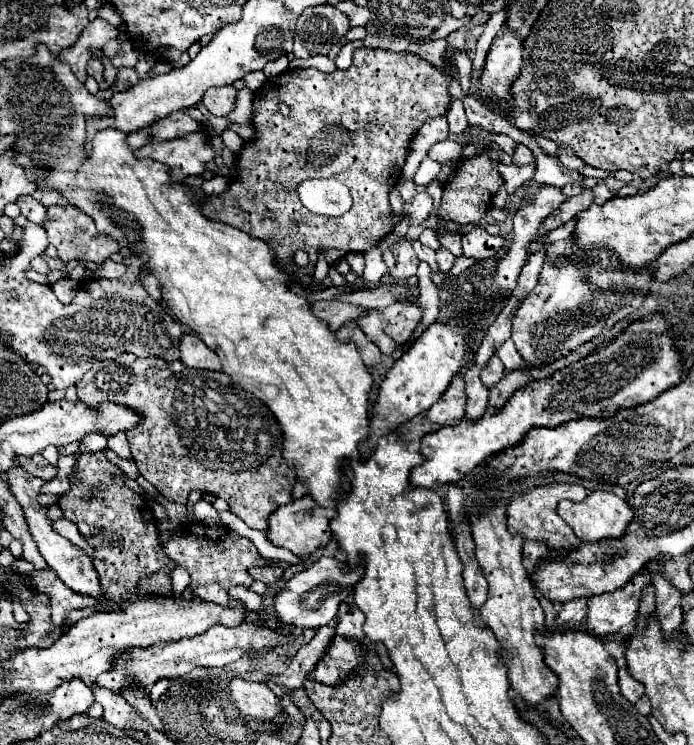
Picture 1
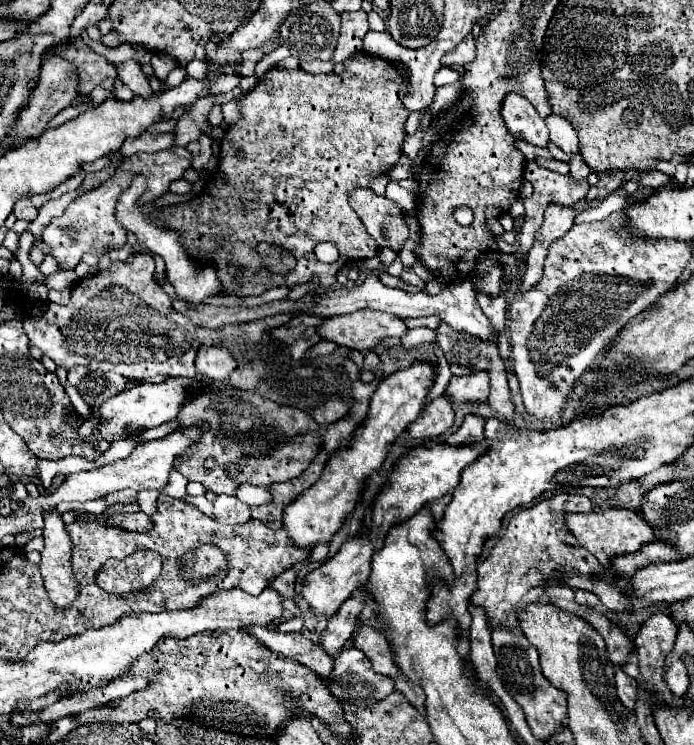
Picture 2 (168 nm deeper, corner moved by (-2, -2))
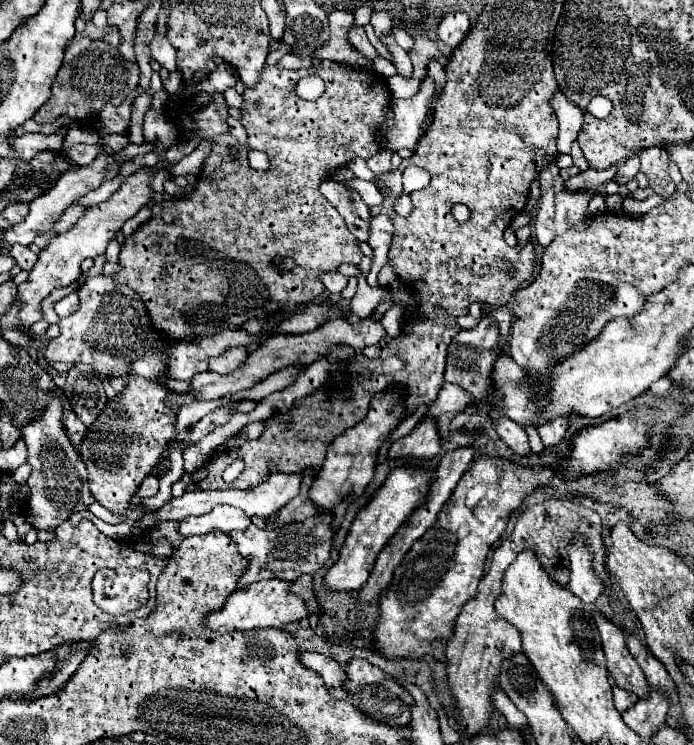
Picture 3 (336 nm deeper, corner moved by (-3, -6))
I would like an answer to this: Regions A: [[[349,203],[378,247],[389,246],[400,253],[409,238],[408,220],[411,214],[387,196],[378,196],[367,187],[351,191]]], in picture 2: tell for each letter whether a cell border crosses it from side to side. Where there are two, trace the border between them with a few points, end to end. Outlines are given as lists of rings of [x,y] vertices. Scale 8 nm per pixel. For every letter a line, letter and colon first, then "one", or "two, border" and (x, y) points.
A: one

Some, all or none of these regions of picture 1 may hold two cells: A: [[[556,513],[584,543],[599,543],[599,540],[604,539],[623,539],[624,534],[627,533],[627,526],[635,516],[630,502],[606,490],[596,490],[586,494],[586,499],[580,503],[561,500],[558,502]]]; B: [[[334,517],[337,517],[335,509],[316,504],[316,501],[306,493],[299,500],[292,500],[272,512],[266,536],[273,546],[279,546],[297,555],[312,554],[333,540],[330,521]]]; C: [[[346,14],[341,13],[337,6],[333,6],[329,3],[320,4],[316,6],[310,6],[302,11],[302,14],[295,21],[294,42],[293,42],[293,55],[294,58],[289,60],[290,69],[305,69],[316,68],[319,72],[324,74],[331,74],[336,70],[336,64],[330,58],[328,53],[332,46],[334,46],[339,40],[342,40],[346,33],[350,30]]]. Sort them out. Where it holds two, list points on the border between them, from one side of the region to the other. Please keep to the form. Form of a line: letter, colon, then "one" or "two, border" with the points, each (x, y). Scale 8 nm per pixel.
A: one
B: one
C: two, border (325, 56), (319, 54), (307, 58), (294, 57)

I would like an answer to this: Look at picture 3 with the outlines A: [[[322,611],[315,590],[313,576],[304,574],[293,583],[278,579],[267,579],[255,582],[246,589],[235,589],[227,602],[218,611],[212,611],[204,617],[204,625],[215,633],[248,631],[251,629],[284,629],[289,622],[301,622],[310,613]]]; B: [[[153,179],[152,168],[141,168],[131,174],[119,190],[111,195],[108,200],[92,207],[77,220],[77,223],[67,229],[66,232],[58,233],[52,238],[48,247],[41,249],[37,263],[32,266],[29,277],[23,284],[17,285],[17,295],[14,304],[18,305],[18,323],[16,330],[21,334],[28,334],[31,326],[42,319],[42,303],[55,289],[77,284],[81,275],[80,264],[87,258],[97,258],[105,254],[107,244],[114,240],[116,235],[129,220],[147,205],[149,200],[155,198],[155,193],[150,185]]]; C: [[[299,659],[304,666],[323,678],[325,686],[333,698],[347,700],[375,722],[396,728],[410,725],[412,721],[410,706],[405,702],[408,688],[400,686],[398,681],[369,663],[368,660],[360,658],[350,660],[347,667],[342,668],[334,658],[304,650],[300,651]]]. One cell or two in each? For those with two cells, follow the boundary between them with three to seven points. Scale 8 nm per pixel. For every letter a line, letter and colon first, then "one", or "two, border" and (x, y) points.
A: two, border (292, 583), (290, 589), (304, 601), (306, 608), (310, 612)
B: one
C: two, border (344, 668), (343, 670), (347, 677), (343, 684), (347, 695), (346, 699)

